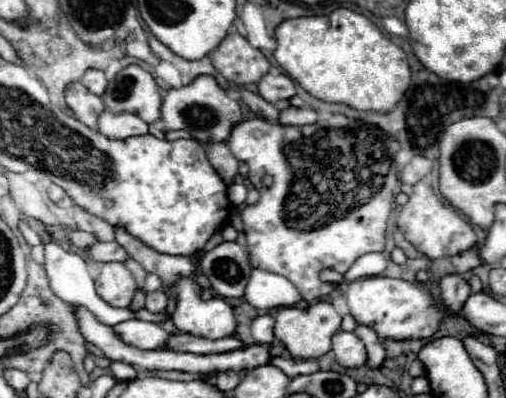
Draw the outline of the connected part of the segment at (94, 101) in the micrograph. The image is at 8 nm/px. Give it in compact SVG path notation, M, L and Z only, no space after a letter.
M77 81L65 89L65 99L67 99L67 107L81 123L85 123L91 129L97 127L97 115L105 109L103 101L97 95L89 93L89 89Z

